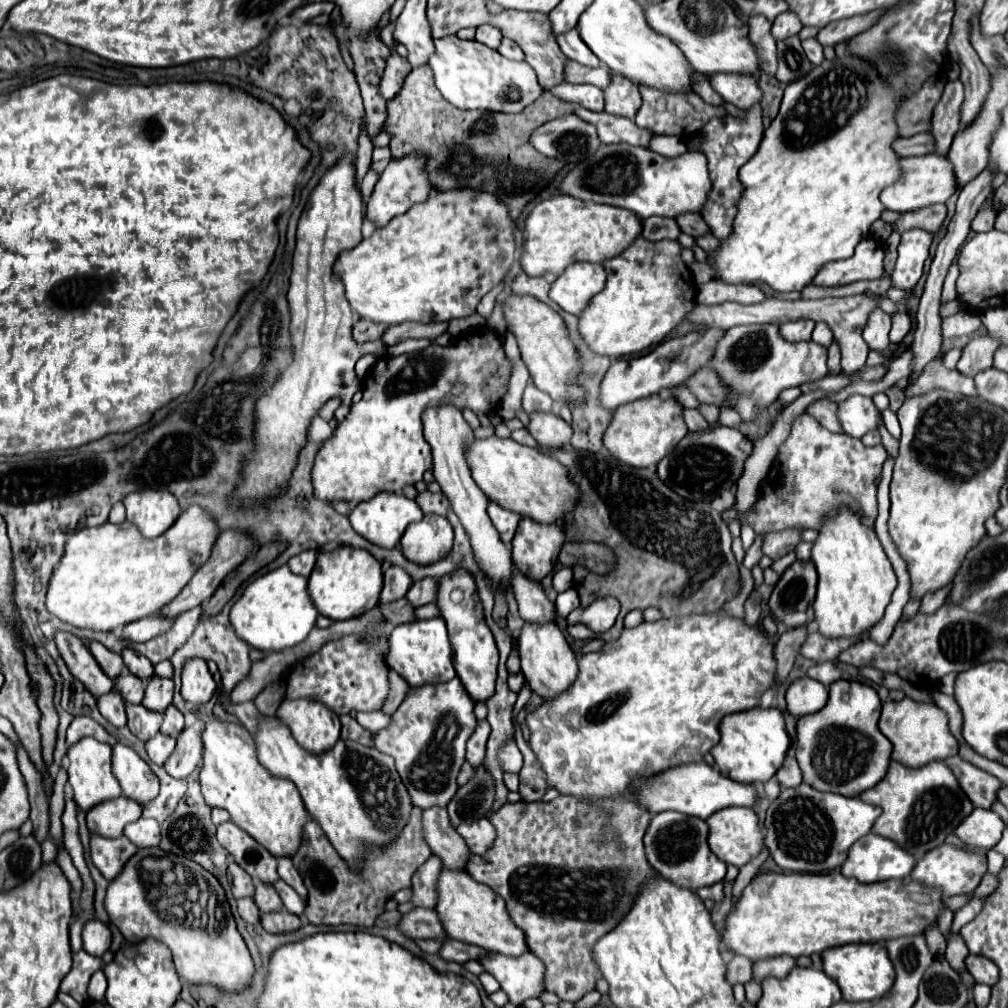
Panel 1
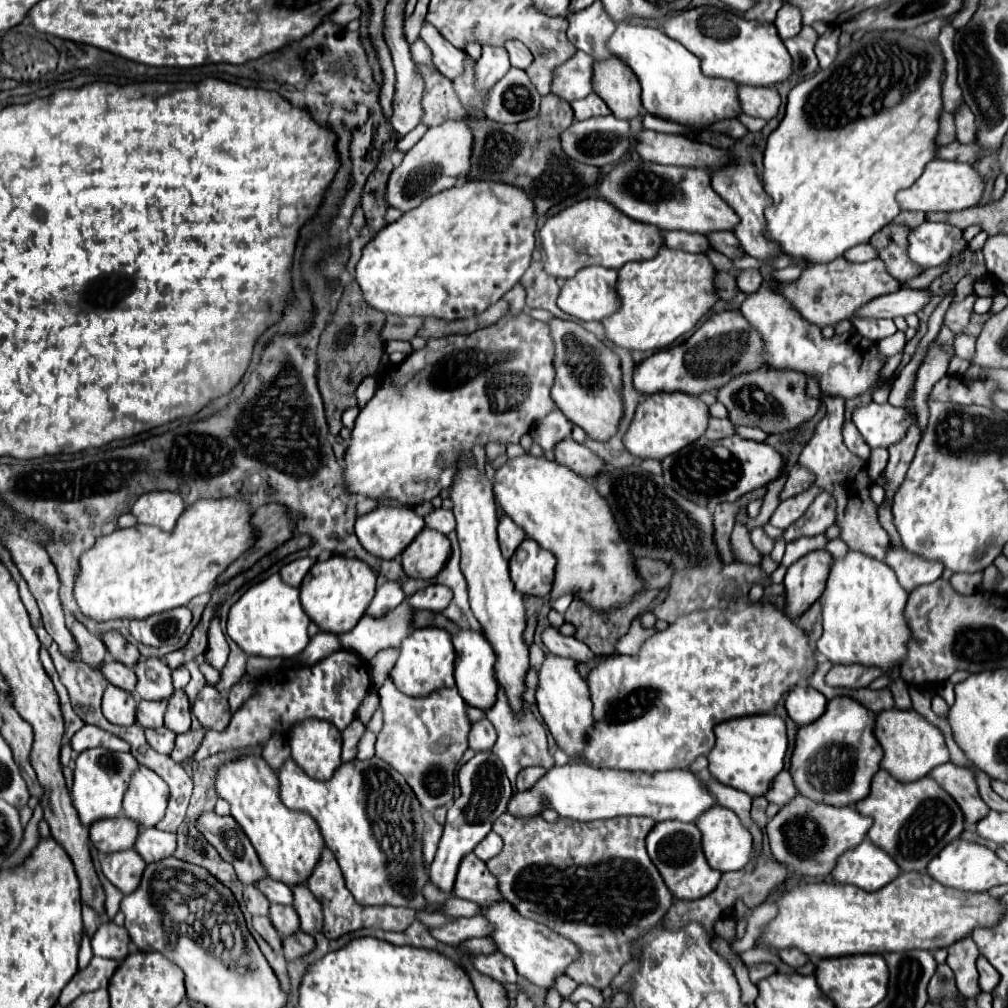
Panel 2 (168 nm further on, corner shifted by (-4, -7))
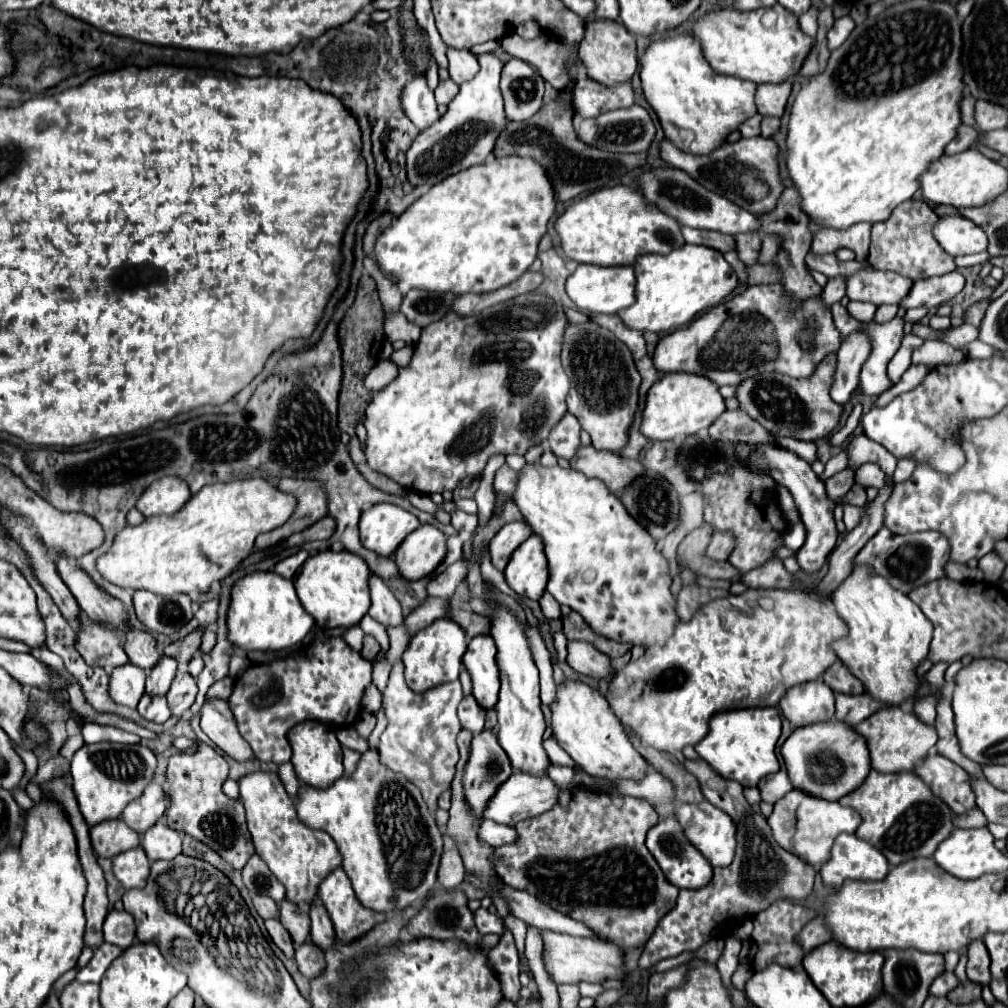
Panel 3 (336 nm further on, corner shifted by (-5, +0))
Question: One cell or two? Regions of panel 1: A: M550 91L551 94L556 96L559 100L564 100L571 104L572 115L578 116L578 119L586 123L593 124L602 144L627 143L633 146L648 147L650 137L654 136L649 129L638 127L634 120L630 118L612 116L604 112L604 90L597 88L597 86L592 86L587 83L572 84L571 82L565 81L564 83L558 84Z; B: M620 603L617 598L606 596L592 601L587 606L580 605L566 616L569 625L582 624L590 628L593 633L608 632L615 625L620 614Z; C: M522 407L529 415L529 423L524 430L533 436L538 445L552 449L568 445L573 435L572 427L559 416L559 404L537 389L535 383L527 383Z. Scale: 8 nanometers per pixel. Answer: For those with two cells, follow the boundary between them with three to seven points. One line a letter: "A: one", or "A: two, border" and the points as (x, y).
A: two, border (571, 104), (579, 104), (587, 109), (603, 112)
B: one
C: two, border (556, 412), (533, 410), (528, 414)

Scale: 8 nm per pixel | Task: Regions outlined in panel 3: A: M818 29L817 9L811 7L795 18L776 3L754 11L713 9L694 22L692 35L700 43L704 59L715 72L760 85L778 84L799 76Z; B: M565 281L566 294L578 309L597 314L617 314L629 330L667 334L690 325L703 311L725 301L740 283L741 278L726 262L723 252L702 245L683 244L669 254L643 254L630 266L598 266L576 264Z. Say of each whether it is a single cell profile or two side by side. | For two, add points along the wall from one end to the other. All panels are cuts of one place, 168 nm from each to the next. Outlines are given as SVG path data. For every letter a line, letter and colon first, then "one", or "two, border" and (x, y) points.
A: two, border (798, 18), (798, 27), (807, 36), (814, 39)
B: two, border (633, 265), (635, 277), (634, 301), (628, 307), (620, 309), (617, 313)

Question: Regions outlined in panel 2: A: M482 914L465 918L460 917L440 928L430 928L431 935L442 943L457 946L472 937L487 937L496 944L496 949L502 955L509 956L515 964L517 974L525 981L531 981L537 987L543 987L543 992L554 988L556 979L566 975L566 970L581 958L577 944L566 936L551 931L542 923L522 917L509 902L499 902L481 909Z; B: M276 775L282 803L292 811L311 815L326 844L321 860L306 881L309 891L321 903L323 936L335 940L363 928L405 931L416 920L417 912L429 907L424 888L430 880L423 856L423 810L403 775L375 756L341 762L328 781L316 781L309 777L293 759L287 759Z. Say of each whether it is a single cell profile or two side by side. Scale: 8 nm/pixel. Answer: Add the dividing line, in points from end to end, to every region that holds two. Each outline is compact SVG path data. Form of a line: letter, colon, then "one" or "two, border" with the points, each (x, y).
A: two, border (481, 916), (484, 916), (493, 928), (490, 936)
B: two, border (326, 848), (332, 852), (349, 893), (360, 904), (405, 906), (417, 911)

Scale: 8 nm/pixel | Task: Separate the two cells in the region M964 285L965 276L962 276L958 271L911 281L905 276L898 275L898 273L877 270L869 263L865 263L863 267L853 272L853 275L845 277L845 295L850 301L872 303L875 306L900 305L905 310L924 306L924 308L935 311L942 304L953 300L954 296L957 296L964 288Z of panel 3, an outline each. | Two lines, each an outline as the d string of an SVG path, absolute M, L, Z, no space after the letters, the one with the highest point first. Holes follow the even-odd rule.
M865 263L853 275L845 277L845 295L850 301L872 303L875 306L899 305L910 291L912 283L898 273L877 270Z
M958 271L916 280L913 281L910 291L907 296L903 297L899 305L905 310L924 306L924 308L935 311L942 304L953 300L964 285L965 276Z

